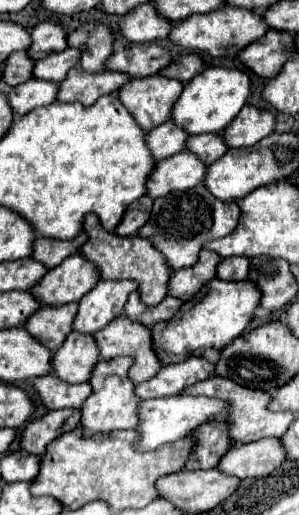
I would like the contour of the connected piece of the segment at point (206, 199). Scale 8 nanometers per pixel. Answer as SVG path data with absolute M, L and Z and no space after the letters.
M200 185L188 191L174 191L166 197L156 199L150 221L138 233L146 237L150 243L154 243L154 247L166 255L168 265L174 267L174 271L178 271L194 265L194 261L198 261L202 247L208 241L226 237L230 231L234 231L238 219L240 219L238 203L220 201L214 195L210 195L210 191L204 185Z

